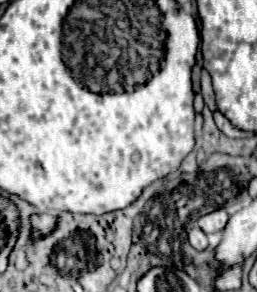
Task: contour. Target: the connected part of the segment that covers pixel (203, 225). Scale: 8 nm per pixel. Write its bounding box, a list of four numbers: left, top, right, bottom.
[196,209,228,233]

